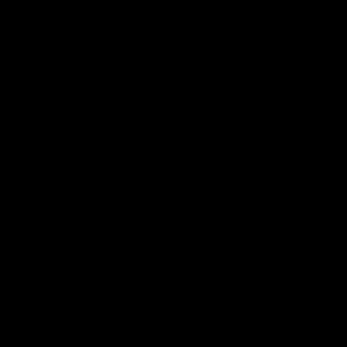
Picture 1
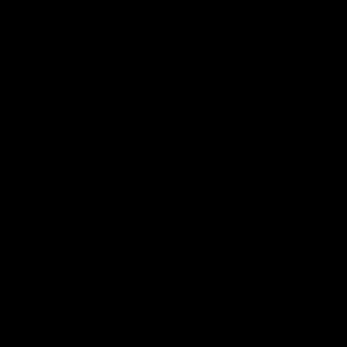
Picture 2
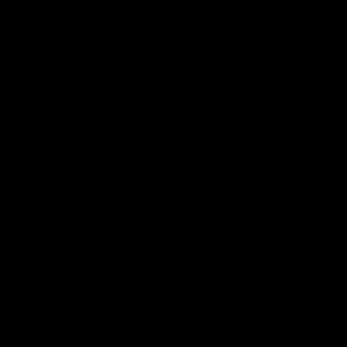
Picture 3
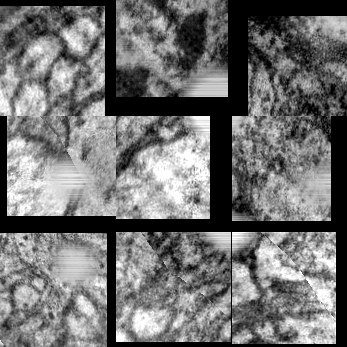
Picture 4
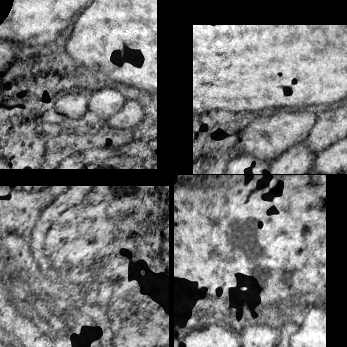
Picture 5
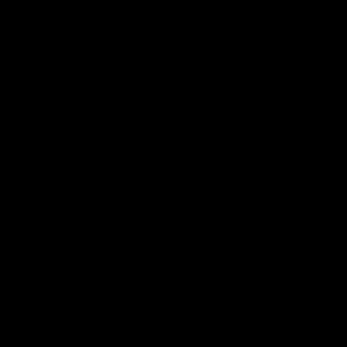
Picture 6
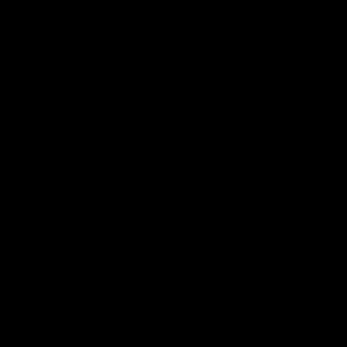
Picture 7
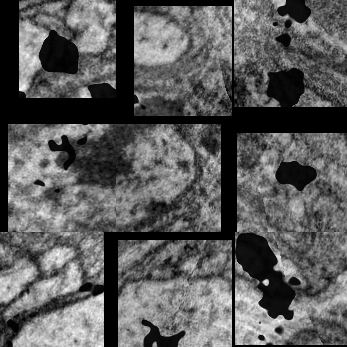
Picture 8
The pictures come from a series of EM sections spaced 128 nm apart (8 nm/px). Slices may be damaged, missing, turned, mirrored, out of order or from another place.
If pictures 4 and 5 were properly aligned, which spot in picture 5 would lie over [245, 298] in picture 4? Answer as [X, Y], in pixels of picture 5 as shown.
[257, 337]

